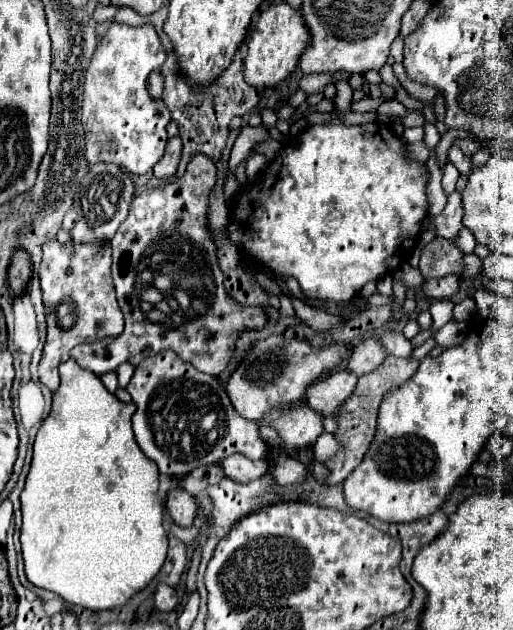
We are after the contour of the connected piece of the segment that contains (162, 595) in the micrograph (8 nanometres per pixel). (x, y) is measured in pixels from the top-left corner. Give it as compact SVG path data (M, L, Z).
M161 582L157 586L157 592L155 592L155 608L159 612L171 612L171 610L175 610L177 602L179 602L179 598L177 598L175 588Z

